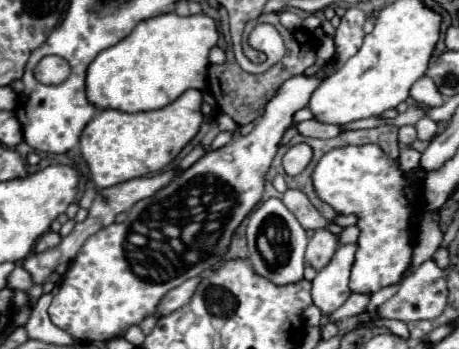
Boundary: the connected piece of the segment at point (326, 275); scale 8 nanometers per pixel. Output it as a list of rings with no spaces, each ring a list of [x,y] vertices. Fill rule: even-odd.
[[[341,244],[335,256],[331,258],[331,262],[323,270],[319,270],[317,276],[313,278],[313,290],[311,290],[313,304],[319,306],[321,312],[327,316],[331,316],[353,294],[349,288],[349,276],[351,276],[351,268],[355,262],[355,252],[357,252],[357,244]]]

